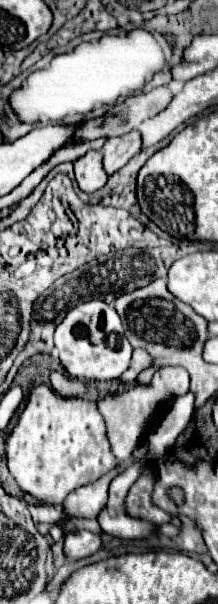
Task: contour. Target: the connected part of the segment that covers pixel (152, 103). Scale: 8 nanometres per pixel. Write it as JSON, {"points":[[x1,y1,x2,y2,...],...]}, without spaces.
{"points":[[169,85,157,87,149,93,127,97,123,103,113,105,105,115,97,119,87,119,77,127,77,135,69,139,69,143,77,143,77,139,111,139,121,137,127,131,133,131,137,123,149,119,149,115,157,115,157,111,163,111,165,105,169,105,169,99,173,99,173,91]]}

